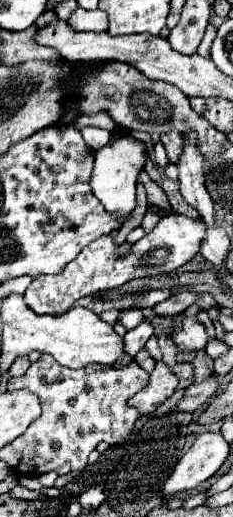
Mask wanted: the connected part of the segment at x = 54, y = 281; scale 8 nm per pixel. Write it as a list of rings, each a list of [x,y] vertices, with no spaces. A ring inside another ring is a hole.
[[[179,213],[165,215],[151,233],[147,233],[143,239],[131,245],[127,255],[117,253],[119,245],[115,243],[113,235],[103,235],[97,241],[89,243],[71,263],[65,265],[61,273],[35,277],[25,291],[25,301],[39,315],[61,315],[67,309],[71,309],[71,305],[77,299],[87,297],[91,293],[121,287],[129,279],[147,277],[149,273],[171,273],[179,269],[181,263],[189,263],[199,253],[199,243],[203,237],[205,225]]]

